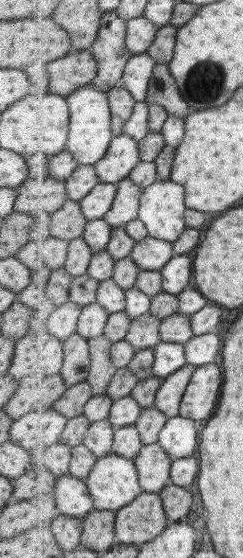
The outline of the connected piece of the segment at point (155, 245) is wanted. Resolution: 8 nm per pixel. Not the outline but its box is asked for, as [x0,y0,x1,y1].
[132,235,178,271]

